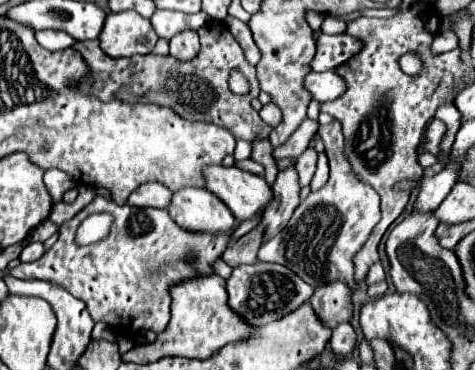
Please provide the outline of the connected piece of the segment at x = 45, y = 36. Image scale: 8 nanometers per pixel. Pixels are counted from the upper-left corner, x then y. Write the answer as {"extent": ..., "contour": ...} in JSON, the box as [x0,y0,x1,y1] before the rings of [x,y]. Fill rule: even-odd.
{"extent":[36,29,76,51],"contour":[[[44,29],[44,31],[36,31],[36,41],[46,47],[48,51],[56,51],[56,49],[66,49],[72,47],[76,43],[74,37],[70,37],[64,31],[56,31],[56,29]]]}

